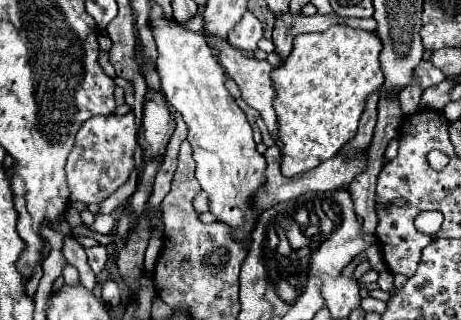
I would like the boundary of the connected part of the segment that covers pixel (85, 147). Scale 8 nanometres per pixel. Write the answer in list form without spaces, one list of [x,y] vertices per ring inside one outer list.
[[[135,113],[127,115],[105,115],[91,117],[83,123],[77,133],[75,147],[67,159],[67,183],[71,189],[69,201],[81,203],[103,203],[109,195],[113,195],[123,183],[127,183],[133,167],[135,167],[135,145],[137,145],[137,125]]]

